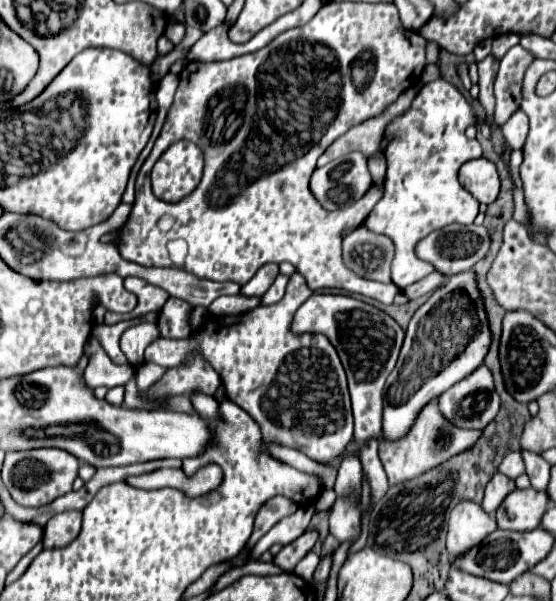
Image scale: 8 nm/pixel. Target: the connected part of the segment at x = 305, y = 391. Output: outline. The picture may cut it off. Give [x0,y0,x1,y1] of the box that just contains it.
[144,274,354,462]

